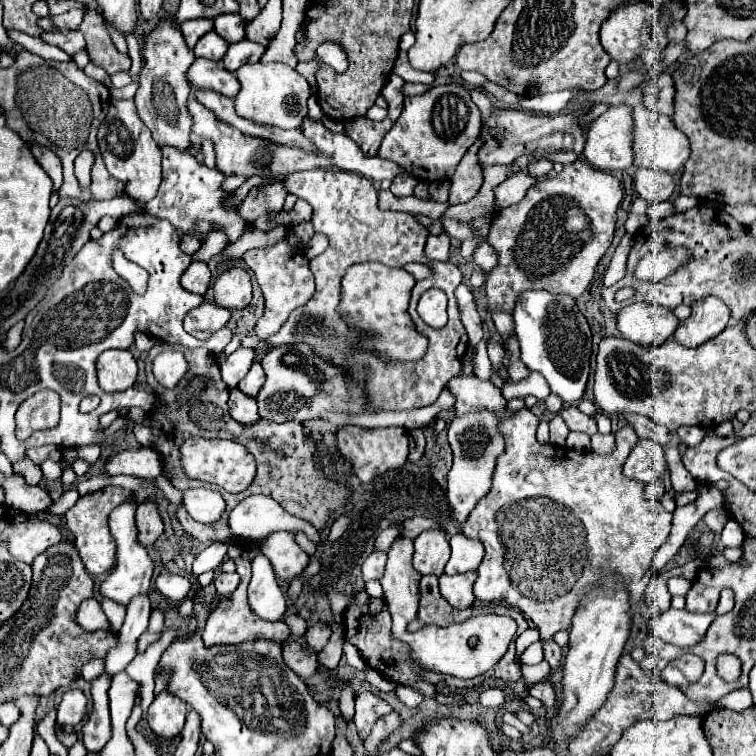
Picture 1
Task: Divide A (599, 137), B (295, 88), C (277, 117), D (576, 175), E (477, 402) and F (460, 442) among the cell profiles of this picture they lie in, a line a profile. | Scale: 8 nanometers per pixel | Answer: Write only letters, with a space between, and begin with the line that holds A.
A
B C
D
E
F

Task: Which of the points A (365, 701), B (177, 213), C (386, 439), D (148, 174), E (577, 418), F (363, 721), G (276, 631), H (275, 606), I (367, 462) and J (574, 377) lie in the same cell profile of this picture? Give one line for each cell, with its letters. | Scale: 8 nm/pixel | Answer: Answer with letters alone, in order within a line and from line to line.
A F
B
C I
D
E
G
H
J

